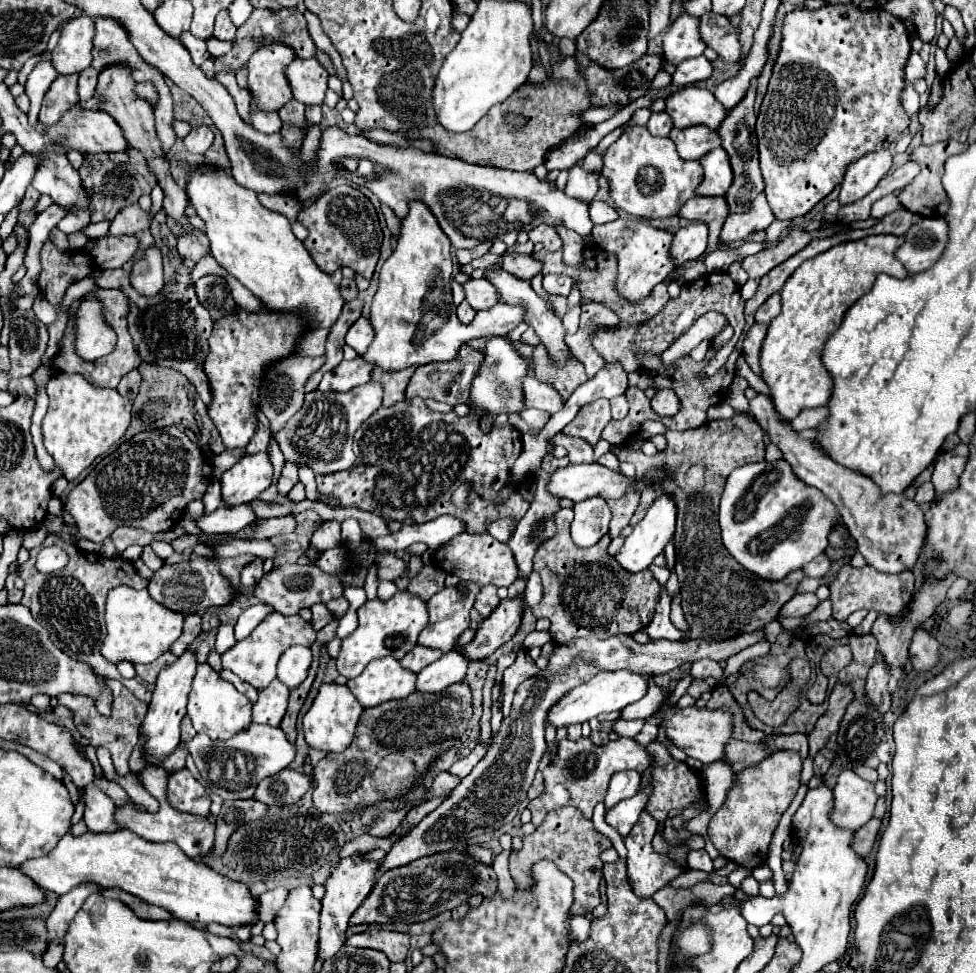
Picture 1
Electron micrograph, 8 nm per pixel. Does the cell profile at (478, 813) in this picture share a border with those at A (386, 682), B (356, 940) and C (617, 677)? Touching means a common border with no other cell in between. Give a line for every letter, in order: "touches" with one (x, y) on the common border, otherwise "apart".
A: apart
B: apart
C: touches (591, 678)

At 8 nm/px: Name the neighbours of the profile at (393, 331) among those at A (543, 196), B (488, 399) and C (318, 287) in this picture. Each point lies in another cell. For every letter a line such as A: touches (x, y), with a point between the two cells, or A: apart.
A: touches (435, 218)
B: touches (497, 335)
C: apart

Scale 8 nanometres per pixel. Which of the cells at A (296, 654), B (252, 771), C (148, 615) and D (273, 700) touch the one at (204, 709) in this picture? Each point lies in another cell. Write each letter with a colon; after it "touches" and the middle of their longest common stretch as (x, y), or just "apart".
A: apart
B: touches (225, 739)
C: apart
D: touches (251, 713)

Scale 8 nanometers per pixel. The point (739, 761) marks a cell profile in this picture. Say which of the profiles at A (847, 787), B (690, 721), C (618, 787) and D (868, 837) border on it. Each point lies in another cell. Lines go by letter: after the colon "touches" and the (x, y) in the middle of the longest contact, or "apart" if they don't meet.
A: apart
B: touches (725, 747)
C: apart
D: apart

